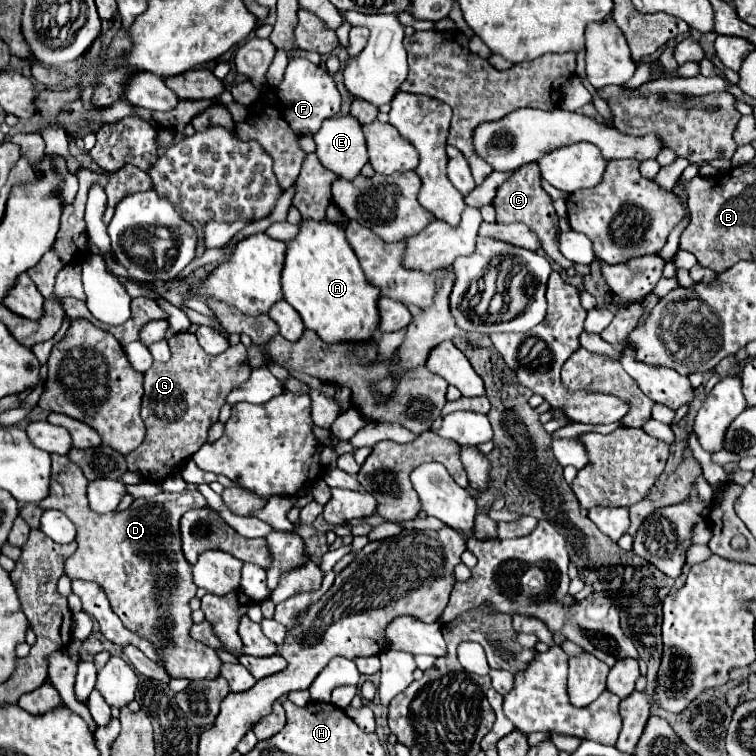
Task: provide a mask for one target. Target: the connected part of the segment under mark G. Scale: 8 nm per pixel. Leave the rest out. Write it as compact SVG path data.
M190 332L174 334L168 340L172 358L168 362L154 362L144 374L142 420L146 424L146 438L138 450L126 456L128 470L140 472L146 480L162 482L174 474L174 466L182 466L208 440L208 428L218 420L218 412L226 396L248 382L250 366L246 346L238 344L218 356L206 354L196 336Z

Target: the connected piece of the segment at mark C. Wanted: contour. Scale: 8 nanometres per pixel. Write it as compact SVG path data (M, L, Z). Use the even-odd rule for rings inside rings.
M524 164L522 168L518 168L496 192L496 198L492 202L492 206L496 208L496 222L502 224L512 224L512 222L522 222L526 224L540 240L542 250L546 252L548 258L552 258L556 264L560 264L564 270L572 266L570 260L566 260L560 250L558 250L558 214L552 206L552 198L548 196L548 192L542 188L542 178L540 178L540 170L536 168L536 164Z

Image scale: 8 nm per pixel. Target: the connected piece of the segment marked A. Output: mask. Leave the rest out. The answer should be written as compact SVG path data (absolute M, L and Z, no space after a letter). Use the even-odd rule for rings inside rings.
M302 218L298 224L298 234L286 242L286 260L284 260L284 276L282 276L282 292L284 300L300 314L304 326L322 336L324 342L340 342L340 340L368 340L376 334L378 328L378 308L376 302L380 298L378 288L366 282L366 276L360 268L360 262L344 236L344 228L330 220L312 220Z

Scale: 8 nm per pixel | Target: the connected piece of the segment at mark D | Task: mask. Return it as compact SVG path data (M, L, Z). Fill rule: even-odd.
M52 454L52 484L50 484L50 494L38 504L42 510L54 508L64 512L76 526L76 542L78 550L66 560L66 576L76 580L88 580L96 582L104 588L112 610L116 616L124 622L124 626L138 634L140 638L150 640L156 646L156 652L160 656L162 668L172 678L188 678L188 680L198 680L198 678L216 678L218 676L218 666L222 664L220 658L216 656L214 648L194 640L190 636L190 626L192 626L192 610L190 610L190 600L196 596L198 586L192 580L192 566L186 562L184 552L182 552L182 540L180 540L180 518L186 510L206 506L204 496L198 490L184 490L180 494L170 494L170 492L160 492L154 498L136 498L128 510L116 510L110 514L94 514L88 506L86 500L86 486L88 480L84 478L82 470L68 460L68 456L62 454Z

